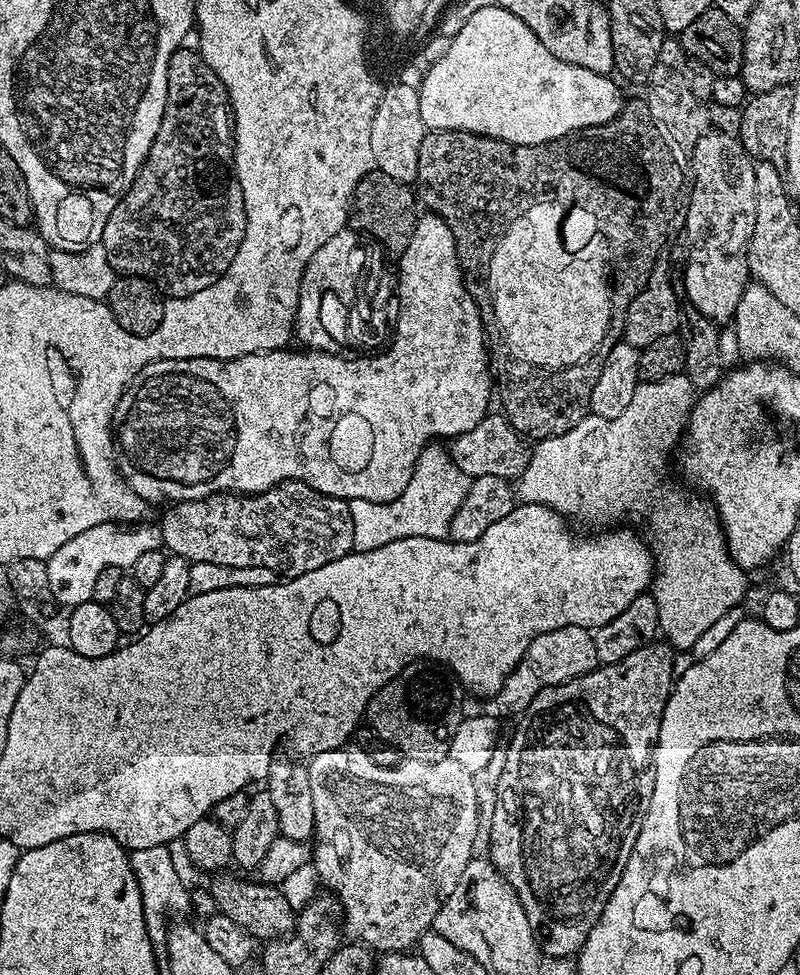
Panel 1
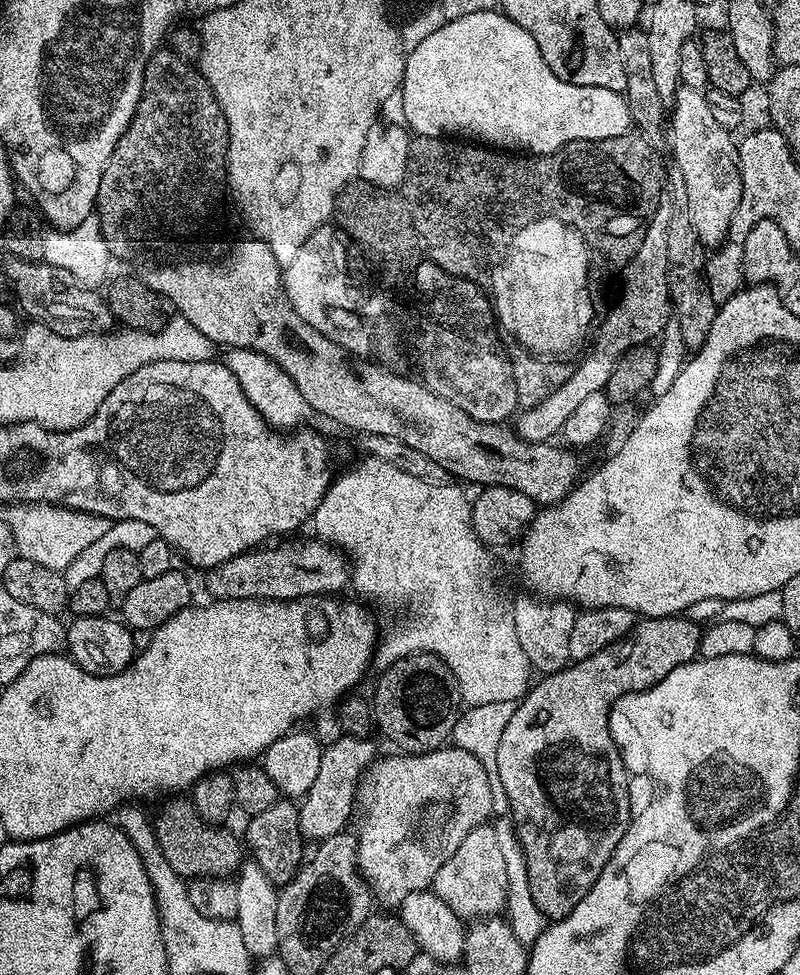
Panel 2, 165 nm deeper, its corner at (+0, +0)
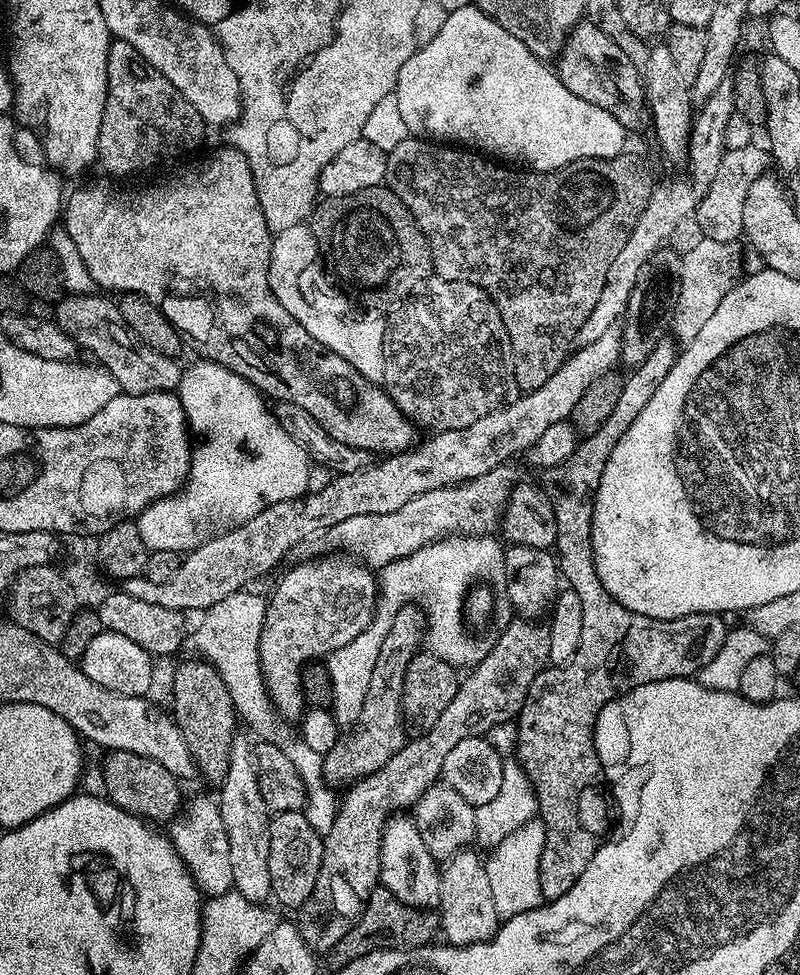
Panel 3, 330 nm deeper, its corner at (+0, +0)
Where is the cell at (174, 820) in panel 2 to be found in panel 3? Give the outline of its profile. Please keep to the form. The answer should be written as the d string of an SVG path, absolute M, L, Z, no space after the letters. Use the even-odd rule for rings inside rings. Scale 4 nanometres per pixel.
M109 751L102 763L102 775L108 791L107 799L130 814L140 816L149 822L156 820L171 821L181 811L181 781L176 779L162 762L154 762L154 758L142 758L142 754Z

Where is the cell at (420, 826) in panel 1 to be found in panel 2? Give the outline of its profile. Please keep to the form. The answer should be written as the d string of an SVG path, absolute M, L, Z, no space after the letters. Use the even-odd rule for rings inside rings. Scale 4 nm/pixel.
M445 746L436 749L435 752L424 752L421 756L409 756L407 754L392 754L396 756L388 756L377 759L371 764L364 777L360 779L360 787L358 789L358 819L354 824L354 835L356 838L356 866L360 870L360 875L368 881L375 903L377 905L385 904L385 909L392 910L399 906L406 898L410 898L410 894L415 892L423 892L431 885L434 874L438 874L438 870L442 870L442 866L446 862L450 862L450 858L454 858L454 850L458 850L458 846L462 846L466 834L470 834L470 830L481 827L485 823L487 816L493 815L492 811L492 791L490 790L490 778L486 774L486 770L482 766L482 762L478 762L478 758L474 758L474 754L470 754L466 750L455 746Z

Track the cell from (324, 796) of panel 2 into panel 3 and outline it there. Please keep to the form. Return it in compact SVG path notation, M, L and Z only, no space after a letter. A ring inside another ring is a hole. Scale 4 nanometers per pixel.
M405 604L404 608L398 612L394 622L390 626L390 634L386 634L386 642L382 642L382 650L378 654L378 662L374 662L374 674L370 674L370 690L366 690L366 702L362 702L362 714L358 722L347 733L344 739L341 739L330 750L324 758L324 777L328 783L333 786L339 784L347 785L349 782L355 782L364 776L369 776L371 772L377 772L402 746L406 743L406 729L404 726L404 711L402 710L402 690L404 689L404 679L406 678L406 666L410 658L414 658L416 653L421 651L422 645L426 640L426 617L423 608L415 604Z

